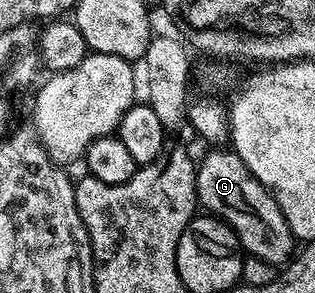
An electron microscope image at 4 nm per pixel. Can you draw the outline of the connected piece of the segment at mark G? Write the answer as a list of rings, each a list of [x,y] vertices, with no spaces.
[[[234,150],[208,151],[211,152],[203,160],[198,160],[195,169],[195,197],[198,206],[230,225],[247,255],[256,255],[276,265],[286,264],[296,250],[297,240],[275,198],[271,196],[266,185],[253,177],[245,161],[241,161]]]

